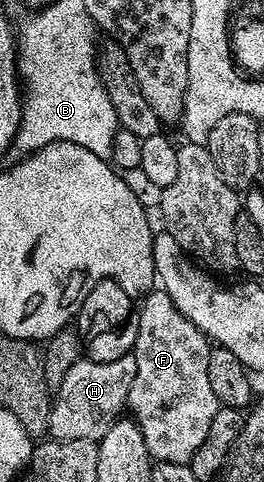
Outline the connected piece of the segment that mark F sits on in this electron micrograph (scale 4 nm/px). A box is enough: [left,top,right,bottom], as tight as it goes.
[128,288,220,464]

